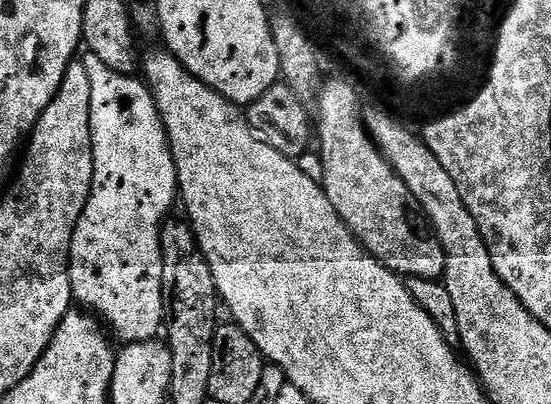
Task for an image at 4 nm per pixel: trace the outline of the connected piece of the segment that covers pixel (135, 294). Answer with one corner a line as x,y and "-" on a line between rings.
92,56
84,59
87,80
91,80
91,136
93,137
93,183
87,204
83,208
83,216
79,216
79,224
73,233
71,248
69,249
69,287
72,290
72,297
78,307
92,312
94,315
106,318
113,325
113,330
122,338
125,344
136,342
148,342
156,339
157,334
162,333
165,313
163,312
163,292
161,281
163,280
163,266
161,264
161,227
166,221
165,218
172,208
173,202
178,201
179,191
177,188
177,170
173,166
173,154
169,151
169,143
165,137
165,129
161,125
161,118
157,115
157,108
153,105
153,96
149,88
142,82
136,82
136,77
125,74
116,74
101,63
98,58

